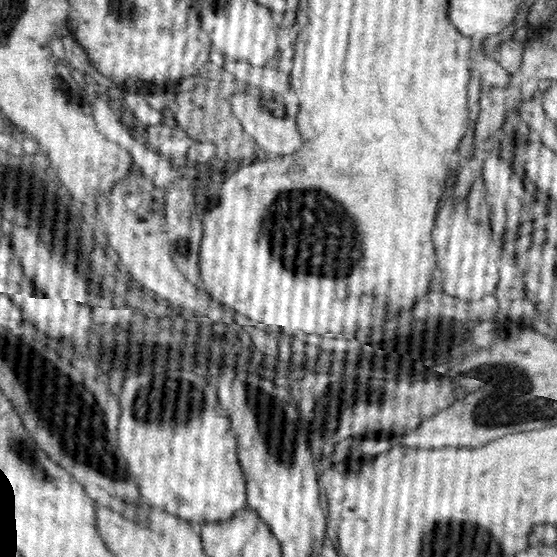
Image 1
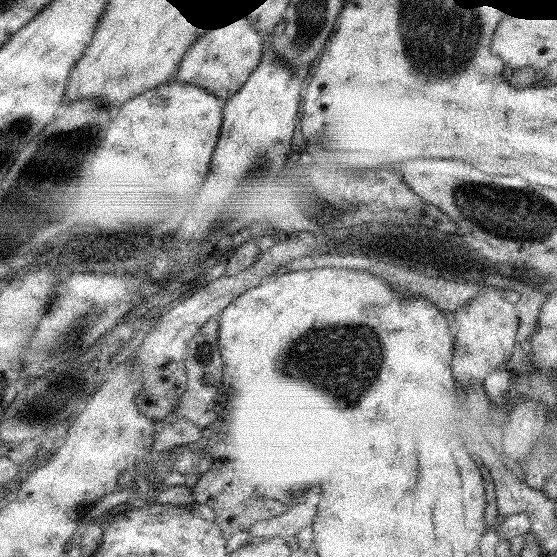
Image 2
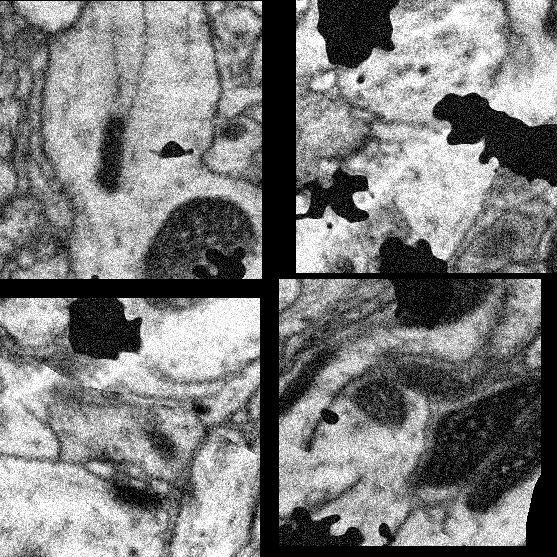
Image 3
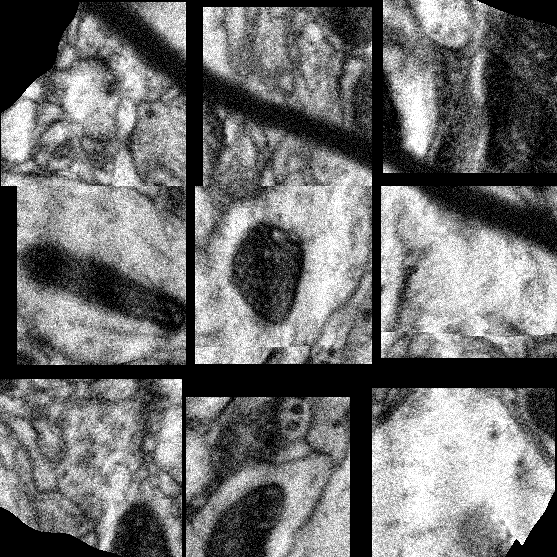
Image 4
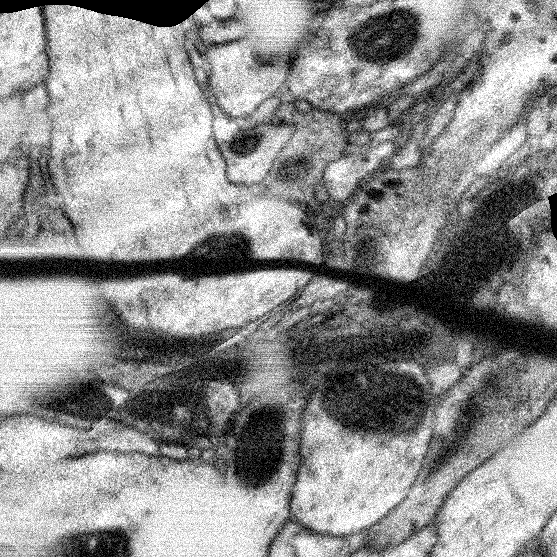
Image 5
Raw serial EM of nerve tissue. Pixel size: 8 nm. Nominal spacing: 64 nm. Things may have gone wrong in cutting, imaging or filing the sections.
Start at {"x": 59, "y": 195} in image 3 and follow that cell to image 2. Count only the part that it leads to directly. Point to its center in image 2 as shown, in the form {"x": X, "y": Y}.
{"x": 514, "y": 495}

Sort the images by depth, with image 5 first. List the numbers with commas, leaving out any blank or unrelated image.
5, 1, 2, 3, 4

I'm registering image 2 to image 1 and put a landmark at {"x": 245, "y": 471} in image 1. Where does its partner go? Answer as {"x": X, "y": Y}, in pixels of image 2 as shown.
{"x": 222, "y": 134}

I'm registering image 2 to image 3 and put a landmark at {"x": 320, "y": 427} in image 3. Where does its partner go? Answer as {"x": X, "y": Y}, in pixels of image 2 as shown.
{"x": 199, "y": 181}

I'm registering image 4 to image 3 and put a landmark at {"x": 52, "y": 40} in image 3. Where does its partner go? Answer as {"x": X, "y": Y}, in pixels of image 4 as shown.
{"x": 22, "y": 337}

